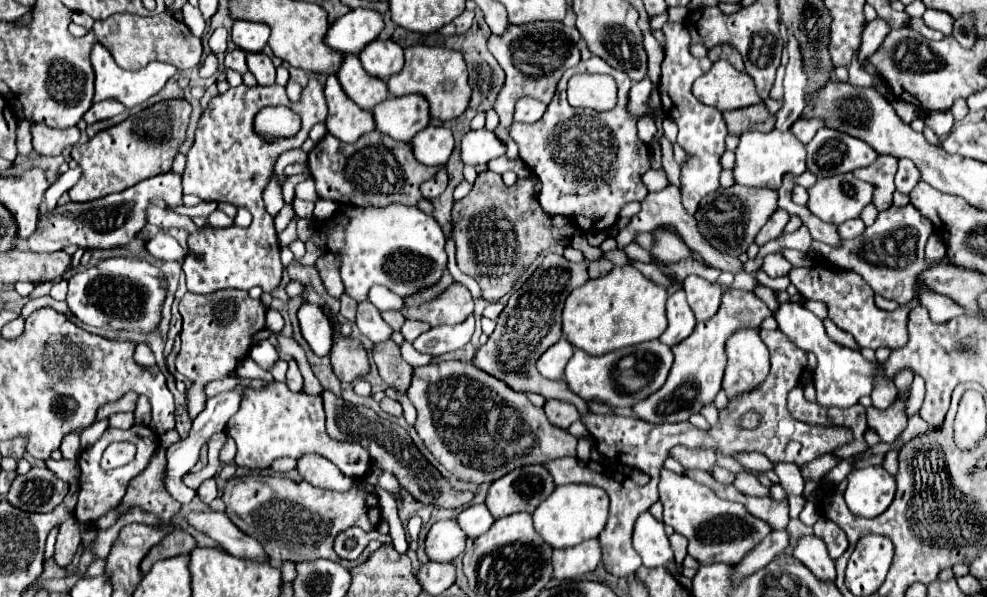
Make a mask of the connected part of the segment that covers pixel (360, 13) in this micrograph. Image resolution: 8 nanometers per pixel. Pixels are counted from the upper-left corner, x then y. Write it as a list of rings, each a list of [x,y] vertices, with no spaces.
[[[350,10],[342,18],[338,18],[324,38],[326,46],[338,50],[342,54],[360,54],[366,44],[378,38],[384,22],[382,16],[374,10]]]

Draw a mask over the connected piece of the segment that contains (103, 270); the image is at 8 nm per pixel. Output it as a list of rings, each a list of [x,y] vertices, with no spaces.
[[[108,258],[96,266],[84,268],[68,278],[66,304],[84,324],[108,330],[154,330],[160,322],[160,306],[166,296],[166,284],[158,268],[138,258]]]

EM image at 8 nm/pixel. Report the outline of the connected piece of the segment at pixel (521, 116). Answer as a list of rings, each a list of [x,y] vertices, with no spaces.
[[[520,98],[516,102],[516,110],[514,110],[514,120],[516,122],[536,122],[542,118],[546,110],[546,104],[534,100],[534,98]]]

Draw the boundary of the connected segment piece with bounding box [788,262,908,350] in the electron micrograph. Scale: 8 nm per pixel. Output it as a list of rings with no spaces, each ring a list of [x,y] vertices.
[[[816,264],[810,268],[792,268],[790,270],[790,282],[798,288],[798,292],[806,300],[820,300],[828,306],[828,318],[834,320],[834,324],[846,332],[850,332],[856,342],[862,348],[872,348],[878,350],[880,346],[886,348],[904,348],[908,340],[908,308],[896,308],[894,312],[880,310],[874,304],[874,292],[872,288],[858,276],[856,272],[846,272],[840,268],[830,268],[826,264]]]

